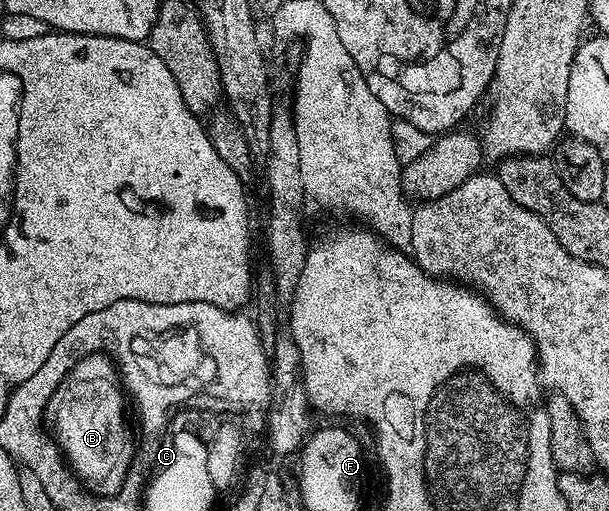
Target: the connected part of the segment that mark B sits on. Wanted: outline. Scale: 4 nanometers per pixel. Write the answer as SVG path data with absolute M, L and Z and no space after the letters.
M106 354L80 360L55 389L45 408L45 421L71 470L89 492L115 491L123 479L131 441L123 423L123 384L116 364Z

